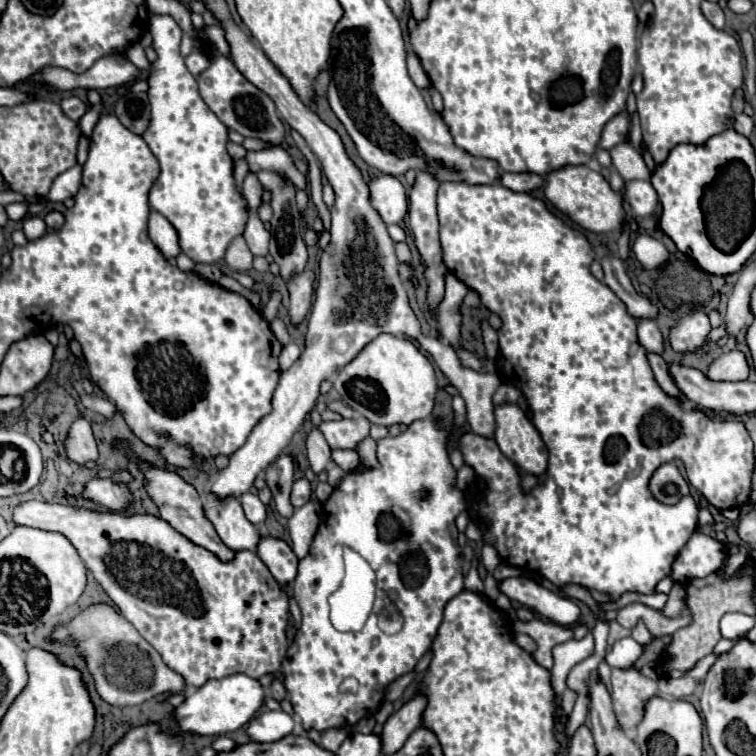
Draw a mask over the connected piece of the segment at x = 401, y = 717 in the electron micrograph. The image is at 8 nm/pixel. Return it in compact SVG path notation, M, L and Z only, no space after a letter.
M416 693L408 703L404 703L396 713L392 713L382 731L384 753L398 751L410 733L422 723L422 713L426 709L426 695Z

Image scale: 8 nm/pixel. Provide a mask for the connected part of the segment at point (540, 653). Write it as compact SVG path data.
M532 619L528 623L520 621L516 625L520 627L520 633L526 633L536 641L537 649L533 653L533 657L539 665L547 670L553 667L552 647L572 639L572 631L570 629L566 629L562 625L554 625L550 621Z

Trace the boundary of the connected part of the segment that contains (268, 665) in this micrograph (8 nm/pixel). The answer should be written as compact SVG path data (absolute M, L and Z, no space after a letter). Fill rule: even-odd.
M26 501L14 507L12 525L28 525L68 537L96 581L120 607L122 615L162 655L164 663L186 679L186 685L202 687L210 679L222 679L234 673L260 679L266 673L280 671L288 649L288 595L256 553L240 551L234 563L218 563L210 551L194 547L194 543L182 539L164 519L154 515L130 517L120 513L92 513L82 507L44 501Z

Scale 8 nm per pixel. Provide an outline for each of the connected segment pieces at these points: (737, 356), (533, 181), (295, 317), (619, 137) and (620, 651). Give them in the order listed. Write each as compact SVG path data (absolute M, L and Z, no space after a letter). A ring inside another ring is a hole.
M734 349L734 351L722 353L716 361L712 361L708 369L708 377L718 379L718 381L746 381L748 371L750 367L748 367L746 355Z
M502 173L500 183L512 191L534 191L544 185L544 177L534 173Z
M302 271L294 279L290 279L288 291L290 291L290 323L298 327L310 309L312 303L312 291L314 291L314 271Z
M620 113L614 119L610 119L604 125L604 131L602 131L602 137L600 137L600 149L610 151L618 143L624 143L626 135L628 135L628 129L630 129L630 121L628 121L626 113Z
M624 637L624 639L620 639L618 643L612 645L612 651L604 657L604 661L610 667L630 669L642 653L644 653L644 645L636 643L632 637Z

